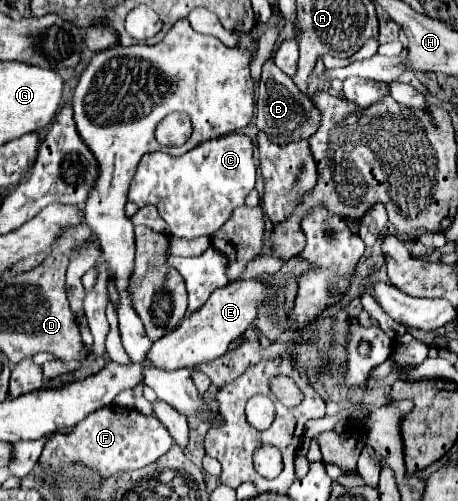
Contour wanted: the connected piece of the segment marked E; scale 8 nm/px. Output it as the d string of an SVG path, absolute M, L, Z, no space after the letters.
M258 281L228 283L222 289L216 289L198 311L184 317L182 325L178 325L174 331L164 335L164 339L158 339L152 345L148 359L152 361L152 365L162 367L166 371L194 367L204 361L214 361L222 357L228 351L228 345L252 325L260 305L266 305L272 299L274 299L272 287L262 285Z

